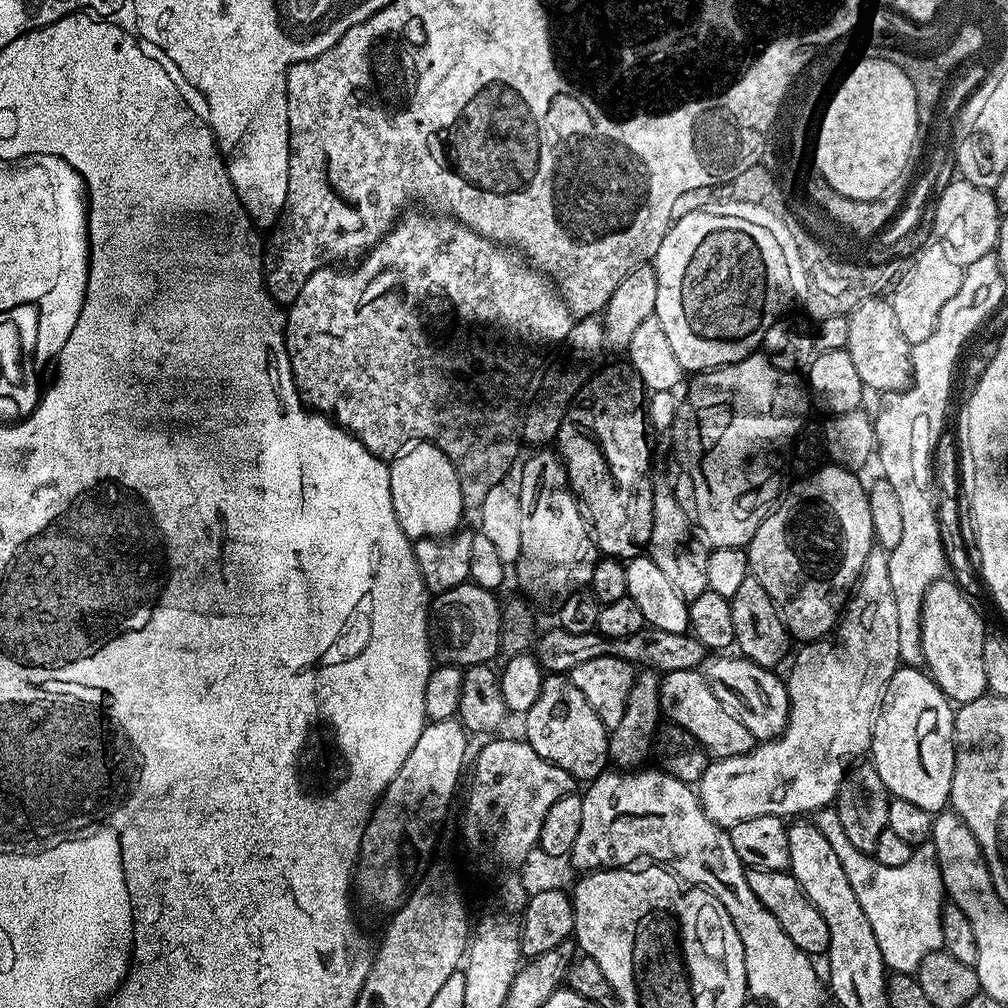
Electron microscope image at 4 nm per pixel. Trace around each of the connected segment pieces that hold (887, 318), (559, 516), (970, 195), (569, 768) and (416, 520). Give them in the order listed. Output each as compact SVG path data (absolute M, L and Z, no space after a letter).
M879 295L864 300L847 314L850 322L850 338L846 351L862 378L865 389L876 391L876 394L899 392L908 387L912 379L912 345L902 338L898 322L894 318L892 301Z
M536 450L520 472L518 495L521 502L521 553L514 563L519 590L529 601L559 602L592 582L598 559L596 541L584 519L576 495L568 486L568 475L559 455L552 450Z
M954 178L950 186L942 190L942 198L934 203L937 208L933 224L935 235L947 245L961 264L966 266L970 262L978 262L978 258L993 255L1000 237L1002 213L989 189L974 186L963 178Z
M548 674L544 677L538 702L523 713L523 739L546 762L566 770L578 782L591 782L609 767L608 733L602 718L594 714L594 706L586 702L586 694L574 686L574 682L564 674Z
M413 443L388 464L388 469L394 514L398 514L398 526L402 526L409 540L415 542L447 538L461 527L460 519L466 515L466 509L462 490L458 486L458 474L450 458L446 458L438 445Z

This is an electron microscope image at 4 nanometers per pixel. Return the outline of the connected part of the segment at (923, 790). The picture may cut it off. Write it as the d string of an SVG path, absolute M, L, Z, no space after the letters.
M901 666L890 678L876 720L872 723L870 763L878 770L878 778L882 778L893 797L906 798L906 802L914 802L914 806L922 806L922 810L933 814L939 813L949 803L948 795L956 765L954 708L927 671L916 666Z

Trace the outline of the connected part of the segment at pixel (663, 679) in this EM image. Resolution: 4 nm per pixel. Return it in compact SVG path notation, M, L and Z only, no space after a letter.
M695 668L665 672L660 676L660 710L671 723L682 726L682 730L690 730L690 734L694 734L694 738L698 738L708 751L709 757L741 756L752 751L758 743L750 730L746 730L746 726L742 726L742 722L738 722L738 718L734 718L718 698L714 698L714 690L710 690L703 671Z

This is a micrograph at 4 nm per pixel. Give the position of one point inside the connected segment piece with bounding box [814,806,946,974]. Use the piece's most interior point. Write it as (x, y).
(903, 904)

